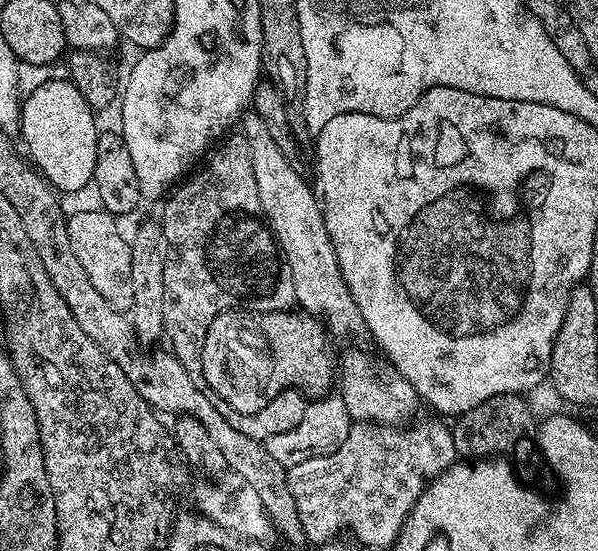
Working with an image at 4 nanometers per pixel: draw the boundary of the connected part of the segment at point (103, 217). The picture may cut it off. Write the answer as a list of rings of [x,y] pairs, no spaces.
[[[103,210],[96,212],[76,212],[67,217],[70,250],[74,250],[74,258],[86,270],[90,282],[94,282],[94,290],[110,302],[110,306],[121,310],[131,309],[134,302],[134,285],[130,282],[130,250],[132,245],[127,235],[120,233],[117,217]]]

